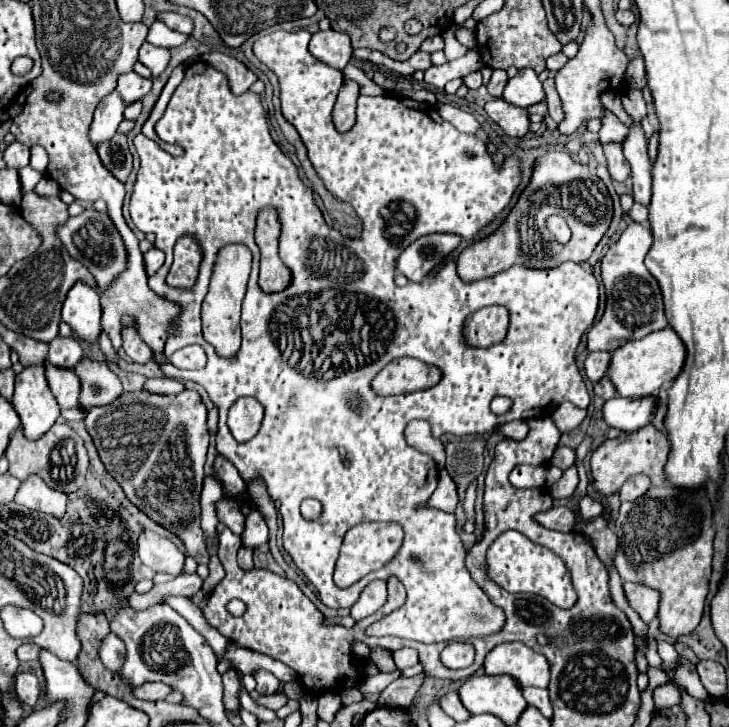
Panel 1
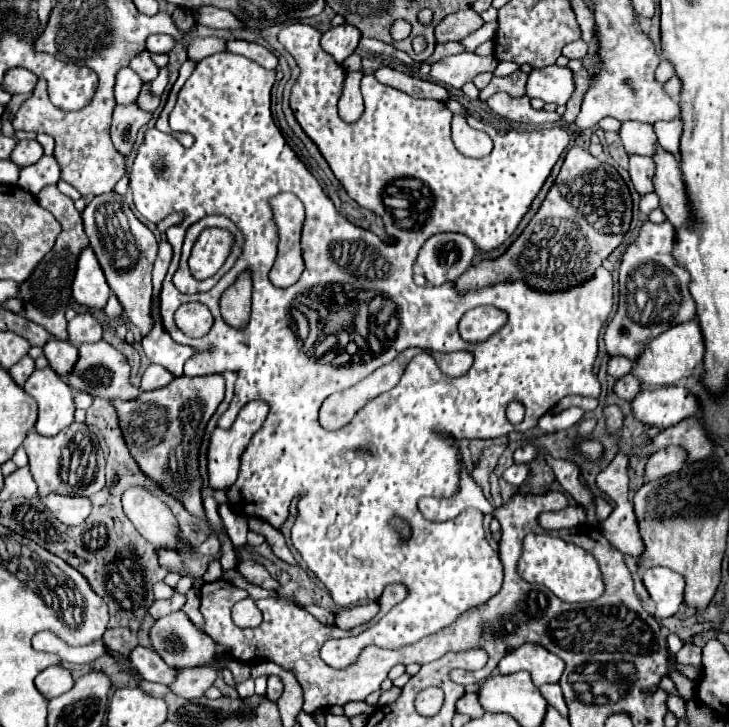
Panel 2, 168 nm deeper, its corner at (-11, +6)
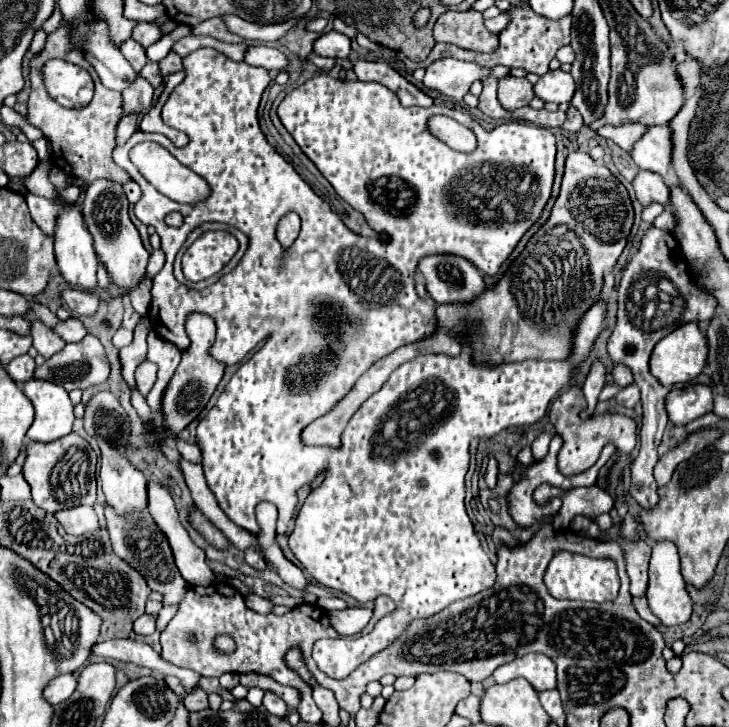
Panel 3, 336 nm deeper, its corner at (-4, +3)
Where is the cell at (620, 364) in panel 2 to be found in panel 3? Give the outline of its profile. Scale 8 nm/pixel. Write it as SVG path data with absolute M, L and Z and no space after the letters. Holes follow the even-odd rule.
M616 365L614 371L612 371L612 377L614 377L614 383L620 385L620 387L628 387L630 383L634 383L632 379L632 371L624 365Z

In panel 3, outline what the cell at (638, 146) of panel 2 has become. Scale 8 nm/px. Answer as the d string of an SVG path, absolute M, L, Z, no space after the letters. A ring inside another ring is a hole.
M668 125L650 127L630 155L640 169L666 175L672 167L672 129Z

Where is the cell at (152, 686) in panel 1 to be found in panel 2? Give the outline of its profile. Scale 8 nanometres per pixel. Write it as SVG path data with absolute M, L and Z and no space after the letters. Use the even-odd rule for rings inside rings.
M213 664L207 668L191 668L191 670L177 670L173 684L169 684L171 692L183 698L199 698L203 692L213 686L217 674L225 668L225 664Z

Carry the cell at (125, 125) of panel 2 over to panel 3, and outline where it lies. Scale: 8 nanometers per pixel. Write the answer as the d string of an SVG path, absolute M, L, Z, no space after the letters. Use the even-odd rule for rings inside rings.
M138 75L138 79L134 79L130 87L122 91L122 95L124 95L124 113L130 113L130 111L140 113L150 109L154 87L142 75Z

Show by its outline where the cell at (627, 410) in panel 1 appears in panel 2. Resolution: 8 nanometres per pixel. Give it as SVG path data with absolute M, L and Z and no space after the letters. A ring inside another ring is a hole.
M663 386L663 388L643 388L639 396L631 400L633 418L645 426L667 428L699 410L697 400L683 386Z

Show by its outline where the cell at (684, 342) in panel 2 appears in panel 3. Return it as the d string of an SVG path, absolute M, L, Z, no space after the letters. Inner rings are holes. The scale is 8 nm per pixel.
M688 323L684 327L678 327L676 331L672 331L672 335L666 335L652 351L652 359L650 359L650 373L664 385L678 385L678 383L688 383L692 379L696 379L700 375L700 371L706 365L706 357L708 357L708 345L706 345L706 337L700 333L696 323Z

